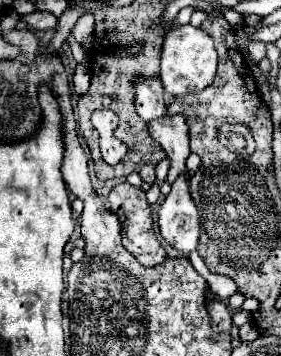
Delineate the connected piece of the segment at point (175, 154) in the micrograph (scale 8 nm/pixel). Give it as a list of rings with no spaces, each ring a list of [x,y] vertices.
[[[165,114],[161,118],[155,118],[147,122],[149,136],[167,152],[167,158],[171,160],[171,170],[167,176],[167,182],[173,182],[177,174],[185,172],[185,160],[191,154],[189,150],[189,128],[181,114]]]

